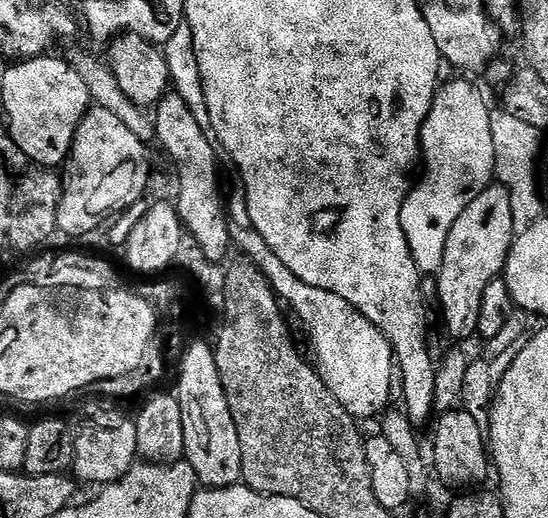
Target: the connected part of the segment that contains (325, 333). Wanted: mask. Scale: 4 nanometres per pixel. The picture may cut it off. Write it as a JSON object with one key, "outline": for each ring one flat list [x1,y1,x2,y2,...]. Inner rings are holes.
{"outline":[[228,214,233,227,231,242,235,248,237,245,242,249,243,256,263,271,277,296,296,313,308,335,316,359,314,365,317,373,326,387,329,387,331,394,358,421,383,414,389,406,387,403,392,389,392,377,394,381,396,375,395,348,389,338,376,324,370,323,360,309,354,308,340,295,303,283,274,254,266,239,249,226,245,216]]}

